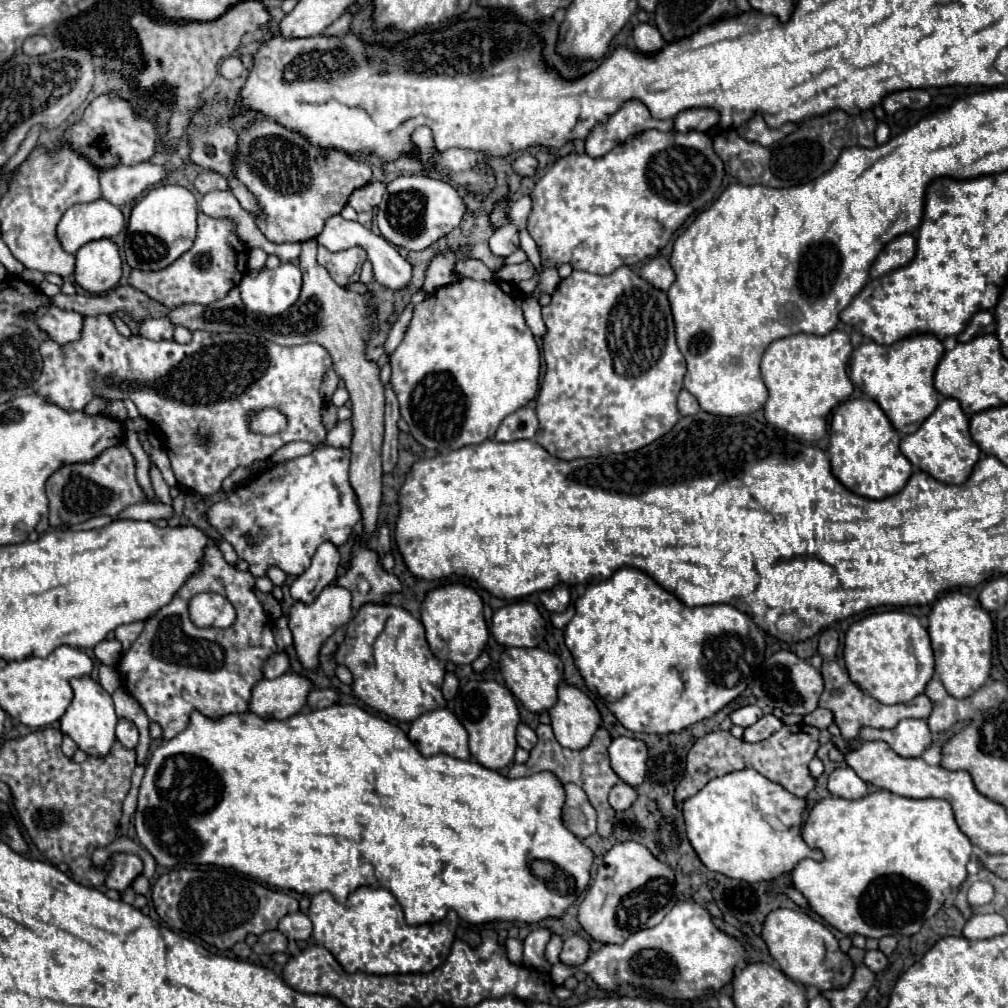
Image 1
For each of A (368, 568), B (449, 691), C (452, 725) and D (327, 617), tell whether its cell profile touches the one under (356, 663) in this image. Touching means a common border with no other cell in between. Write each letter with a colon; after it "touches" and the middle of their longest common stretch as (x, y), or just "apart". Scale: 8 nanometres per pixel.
A: touches (368, 603)
B: touches (441, 689)
C: touches (429, 711)
D: touches (349, 620)

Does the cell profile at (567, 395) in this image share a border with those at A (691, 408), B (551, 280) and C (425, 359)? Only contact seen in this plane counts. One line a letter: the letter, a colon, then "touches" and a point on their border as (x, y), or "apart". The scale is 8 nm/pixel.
A: touches (676, 403)
B: touches (556, 287)
C: touches (541, 372)

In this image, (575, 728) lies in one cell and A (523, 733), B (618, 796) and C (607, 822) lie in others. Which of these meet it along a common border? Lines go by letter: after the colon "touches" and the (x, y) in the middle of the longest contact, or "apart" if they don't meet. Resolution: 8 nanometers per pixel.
A: apart
B: apart
C: touches (568, 747)

